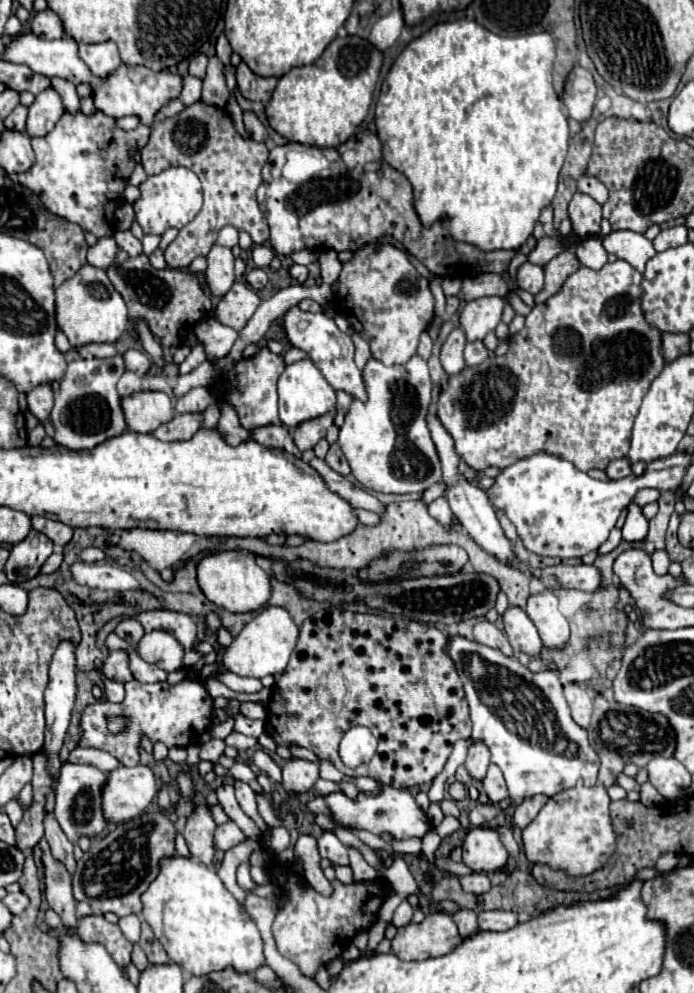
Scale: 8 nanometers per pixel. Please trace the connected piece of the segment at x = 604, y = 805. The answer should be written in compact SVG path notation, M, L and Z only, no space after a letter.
M602 783L594 787L578 785L548 799L536 819L522 831L524 853L530 863L546 863L562 869L568 875L590 875L606 865L606 859L616 851L614 825L610 823L610 797Z

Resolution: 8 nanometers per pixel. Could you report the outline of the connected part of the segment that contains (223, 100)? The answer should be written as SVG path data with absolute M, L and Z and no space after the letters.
M216 55L210 57L210 63L208 63L208 73L202 89L202 103L214 105L214 107L224 107L228 103L228 89L224 83L224 65Z

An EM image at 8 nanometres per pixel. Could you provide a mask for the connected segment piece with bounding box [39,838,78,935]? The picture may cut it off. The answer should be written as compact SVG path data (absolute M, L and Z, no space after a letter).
M45 838L41 839L39 846L43 852L43 865L46 865L46 899L48 899L48 905L50 905L50 909L54 909L60 915L62 925L70 931L70 935L74 935L78 919L76 919L76 901L74 901L72 891L72 879L70 879L66 867L56 863Z

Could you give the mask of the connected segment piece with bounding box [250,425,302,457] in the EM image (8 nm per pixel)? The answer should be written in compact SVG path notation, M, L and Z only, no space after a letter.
M286 425L256 427L256 429L252 429L250 433L252 433L252 437L254 437L258 443L262 443L262 445L266 445L266 447L282 447L282 449L290 451L292 455L298 455L298 457L302 455L302 453L298 451L298 447L294 445L294 441L290 439Z

